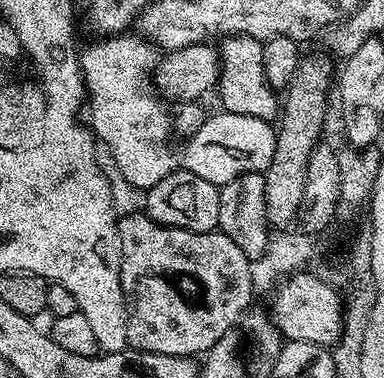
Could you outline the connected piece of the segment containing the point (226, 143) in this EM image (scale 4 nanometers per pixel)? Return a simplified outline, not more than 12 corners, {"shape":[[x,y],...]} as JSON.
{"shape":[[217,112],[183,142],[183,168],[217,187],[274,159],[276,129]]}

